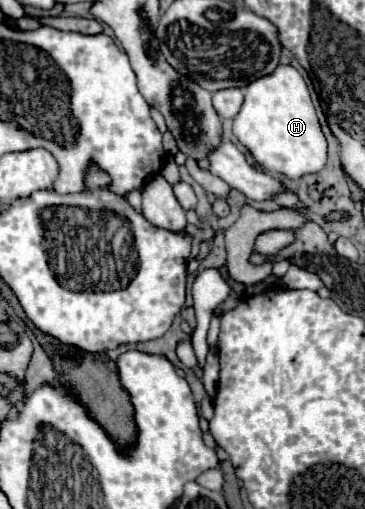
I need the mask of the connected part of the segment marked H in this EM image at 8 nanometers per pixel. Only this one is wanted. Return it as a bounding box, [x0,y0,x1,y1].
[233,64,327,180]

